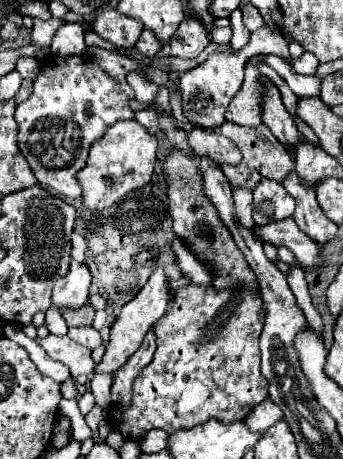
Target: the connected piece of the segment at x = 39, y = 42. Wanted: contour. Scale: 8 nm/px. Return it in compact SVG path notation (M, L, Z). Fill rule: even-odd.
M34 19L34 29L32 29L32 45L36 47L50 47L52 37L56 33L56 29L64 23L64 19Z

